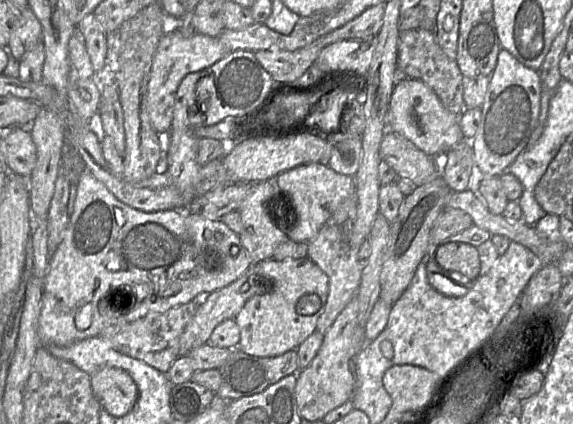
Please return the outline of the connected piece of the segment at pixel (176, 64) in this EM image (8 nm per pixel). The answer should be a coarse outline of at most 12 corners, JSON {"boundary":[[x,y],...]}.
{"boundary":[[179,30],[161,37],[143,110],[171,130],[175,95],[189,73],[229,50],[218,37]]}

